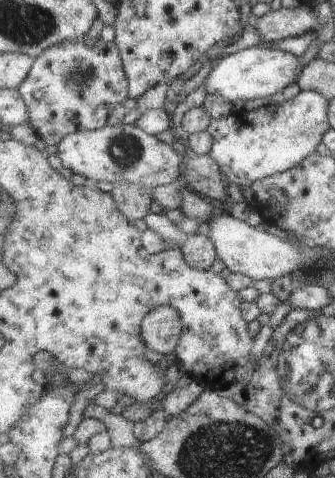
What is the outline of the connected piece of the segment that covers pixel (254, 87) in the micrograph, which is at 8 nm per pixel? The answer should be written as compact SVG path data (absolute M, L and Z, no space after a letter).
M252 46L222 58L204 81L206 93L222 97L223 101L252 101L282 93L292 83L299 83L307 65L300 64L300 57L276 48Z

